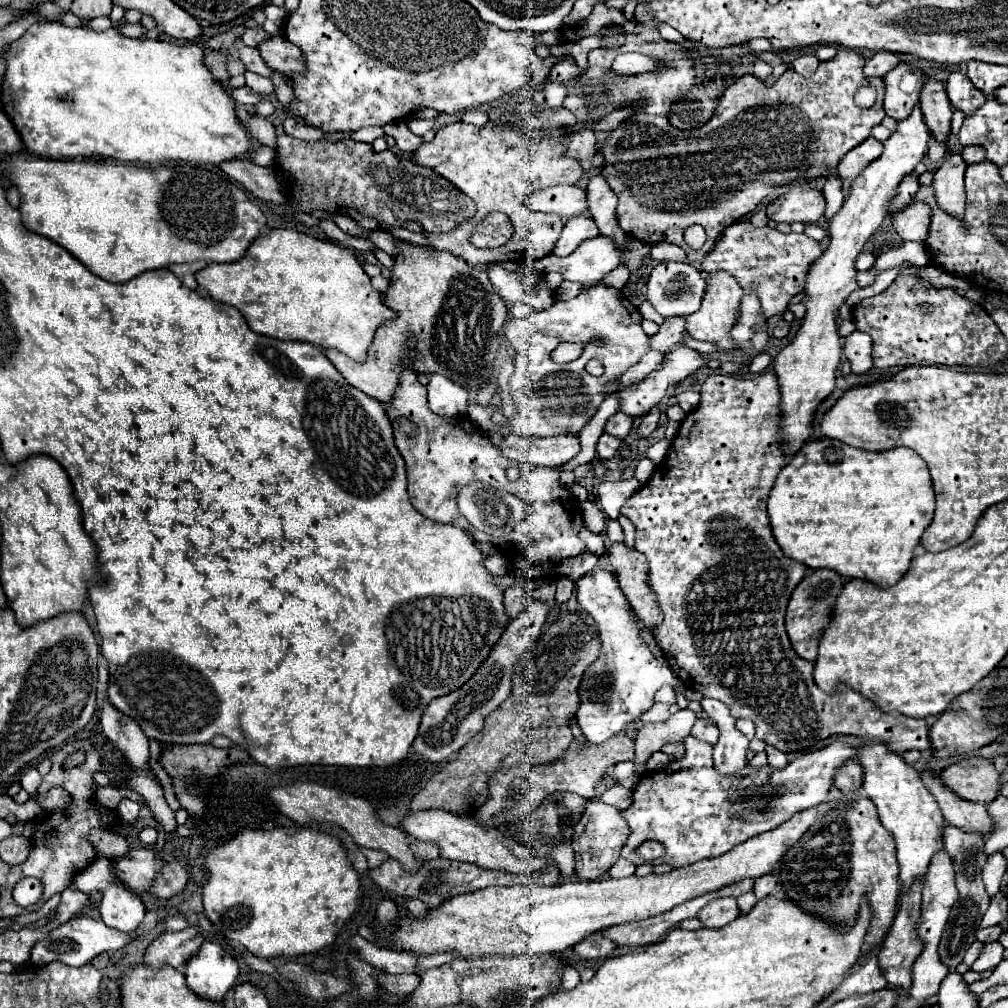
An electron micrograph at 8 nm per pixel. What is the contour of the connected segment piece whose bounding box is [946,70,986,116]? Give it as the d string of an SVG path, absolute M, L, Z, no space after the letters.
M958 70L950 72L950 78L946 82L946 92L948 92L952 106L960 108L966 116L972 114L972 110L980 108L980 104L986 102L986 96L980 90L976 90L976 86L968 80L966 74Z

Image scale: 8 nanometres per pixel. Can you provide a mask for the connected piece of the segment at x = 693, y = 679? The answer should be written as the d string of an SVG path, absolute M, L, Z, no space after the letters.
M762 372L758 376L754 375L752 384L748 384L748 379L732 378L730 374L710 374L704 380L704 384L700 386L700 404L692 412L688 412L688 416L680 422L678 434L674 436L672 446L670 446L664 462L656 468L654 476L632 498L628 498L628 502L622 506L622 514L626 518L630 518L632 524L636 526L634 548L640 550L648 558L648 586L654 592L658 606L664 614L664 622L654 628L654 638L656 638L658 646L662 648L674 676L680 678L686 688L698 690L706 698L716 698L716 700L726 702L726 706L732 710L732 716L736 716L736 718L750 718L756 724L756 738L764 740L766 744L776 746L782 752L812 748L818 740L824 740L824 738L834 736L834 734L852 734L852 736L862 736L868 740L876 738L876 740L888 742L892 746L892 750L896 750L896 752L906 752L906 750L916 748L922 754L930 754L932 752L930 726L926 724L926 720L908 718L900 712L888 712L888 714L880 712L870 700L866 700L862 694L848 688L846 684L840 684L836 688L838 692L836 690L834 692L820 690L814 682L814 676L812 676L814 662L800 658L788 640L788 634L784 628L786 606L788 606L792 590L806 576L808 568L802 562L796 562L796 560L784 556L782 548L778 546L778 542L772 536L770 520L766 514L768 492L770 492L778 472L788 464L786 444L782 442L782 434L780 434L780 402L782 402L782 394L780 394L780 384L778 384L774 372Z

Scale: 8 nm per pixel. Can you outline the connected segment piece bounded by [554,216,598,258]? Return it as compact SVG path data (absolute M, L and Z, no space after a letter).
M584 216L570 218L564 224L562 236L554 246L554 256L560 256L560 258L568 256L578 248L580 242L584 242L588 238L596 238L596 236L598 236L598 228L592 218L584 218Z

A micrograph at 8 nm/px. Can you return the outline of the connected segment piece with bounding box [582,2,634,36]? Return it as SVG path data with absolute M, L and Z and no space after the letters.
M600 2L600 4L594 6L592 14L584 20L586 30L584 30L582 36L594 34L596 30L600 30L602 26L608 26L608 24L624 24L626 32L634 32L634 24L628 22L628 20L624 18L622 10L618 10L618 8L610 8L610 6L606 6L604 2Z

